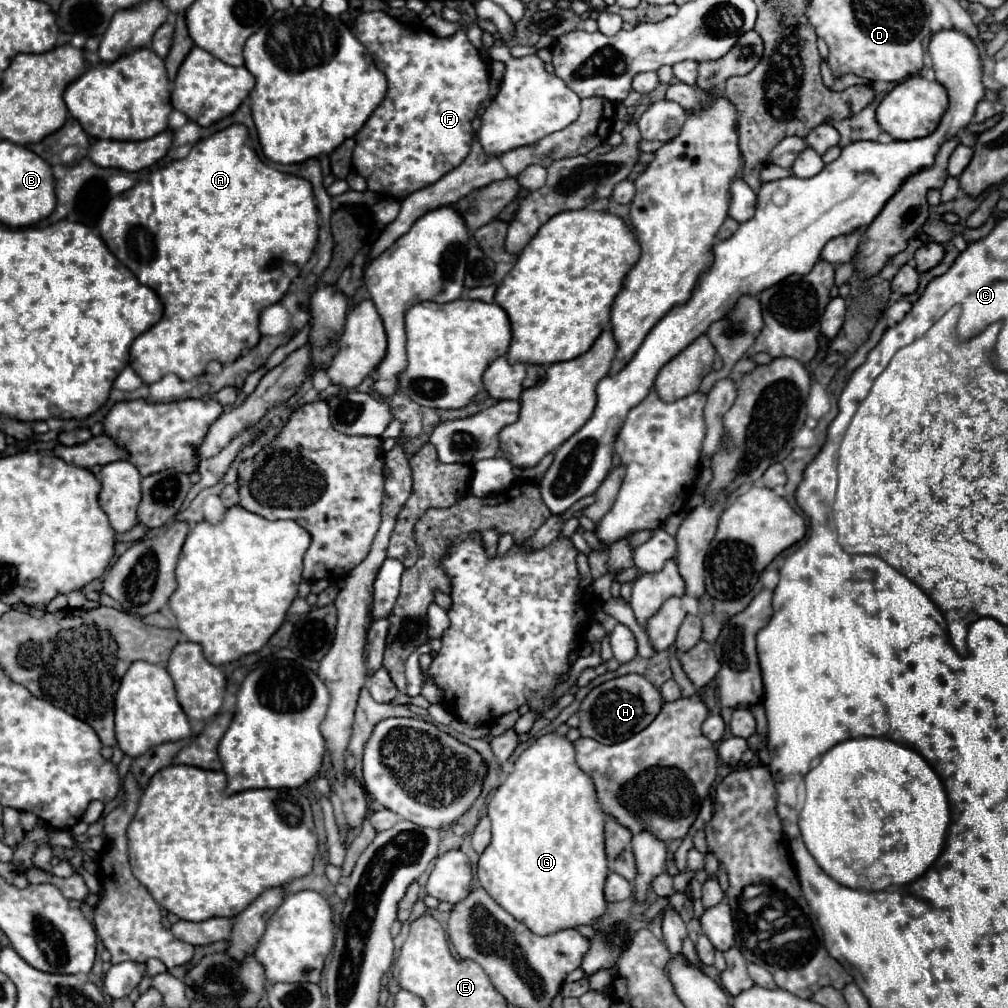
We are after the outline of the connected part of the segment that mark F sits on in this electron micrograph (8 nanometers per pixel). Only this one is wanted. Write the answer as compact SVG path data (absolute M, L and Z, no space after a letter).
M384 11L362 13L356 19L354 35L366 45L374 65L384 73L388 93L362 131L354 137L356 147L352 153L352 167L366 179L370 191L402 201L410 193L442 179L468 155L472 143L472 119L476 117L480 103L488 99L488 65L484 65L478 49L474 49L464 31L458 31L454 37L442 38L423 28L404 26Z

